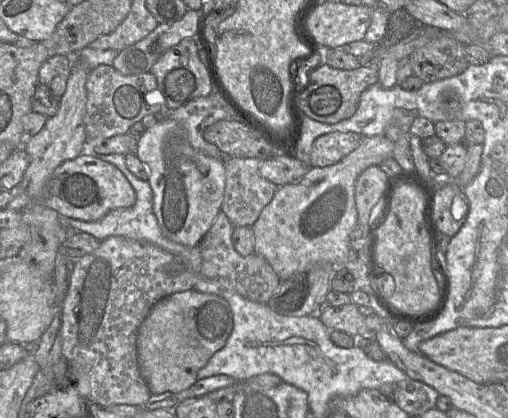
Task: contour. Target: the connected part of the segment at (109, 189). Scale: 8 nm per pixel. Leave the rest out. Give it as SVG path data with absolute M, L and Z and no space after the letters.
M80 154L55 169L47 184L45 206L69 218L93 222L111 210L131 207L135 201L134 188L117 167L95 156Z

